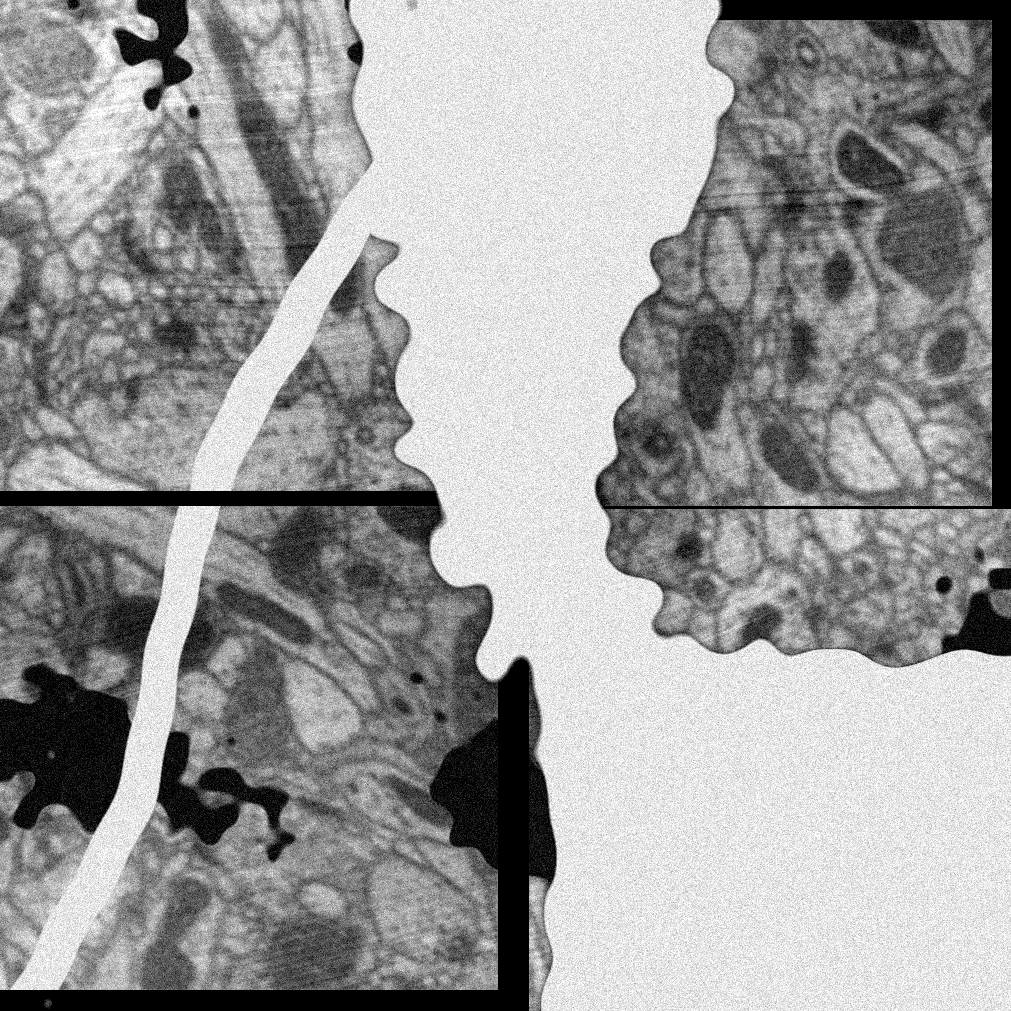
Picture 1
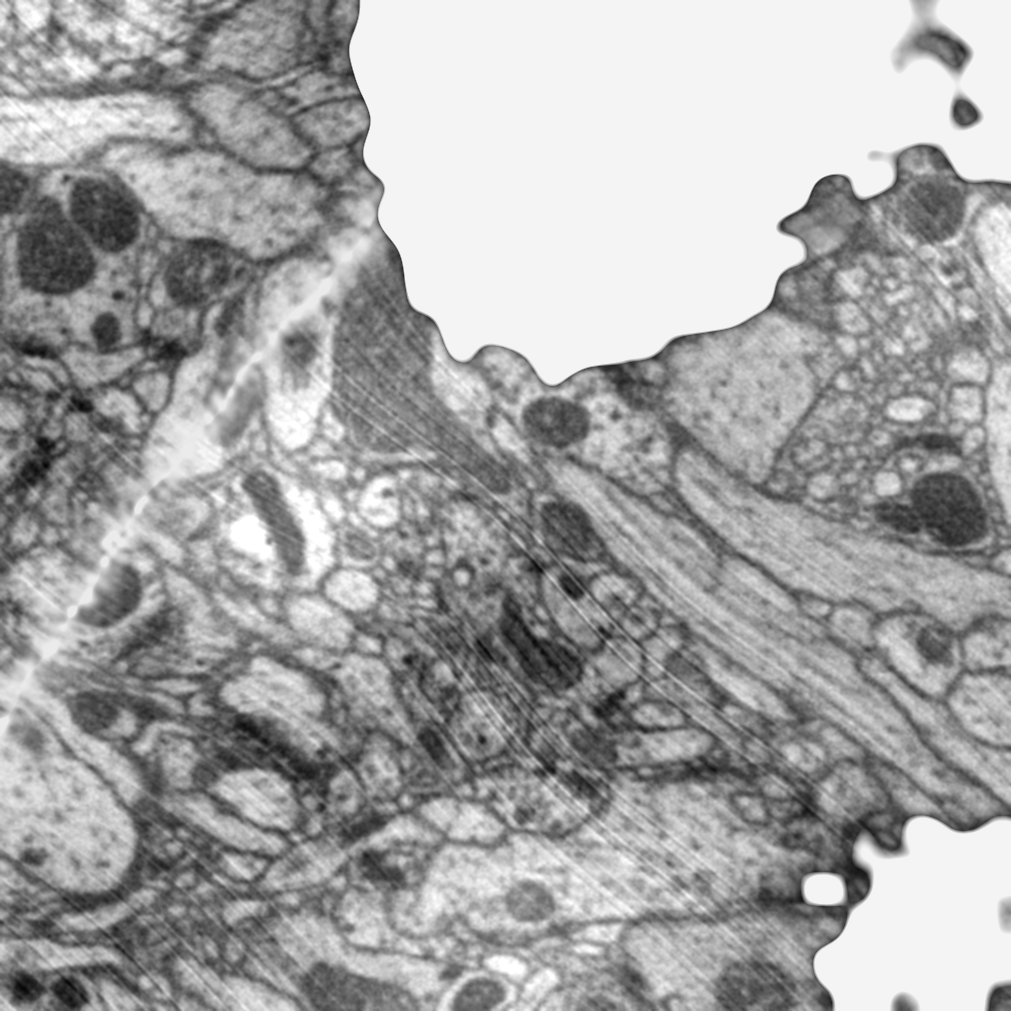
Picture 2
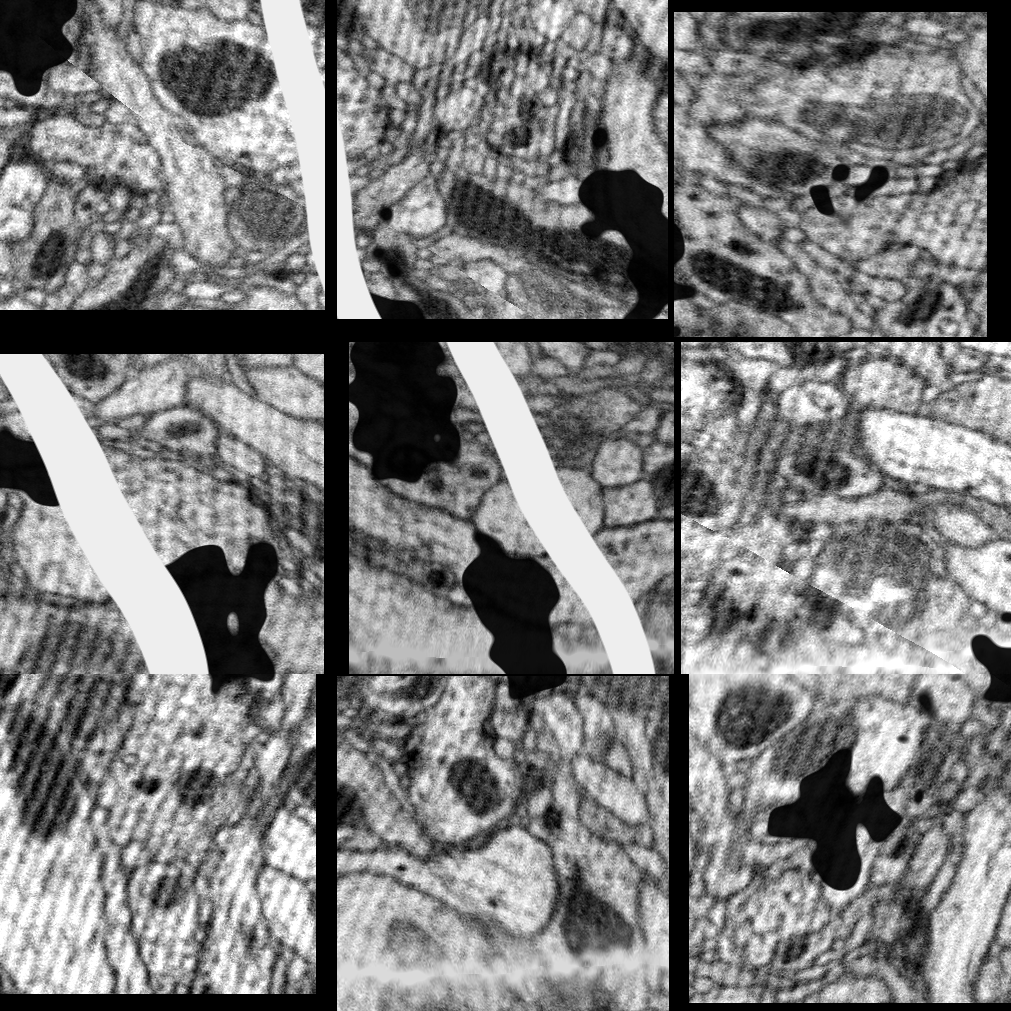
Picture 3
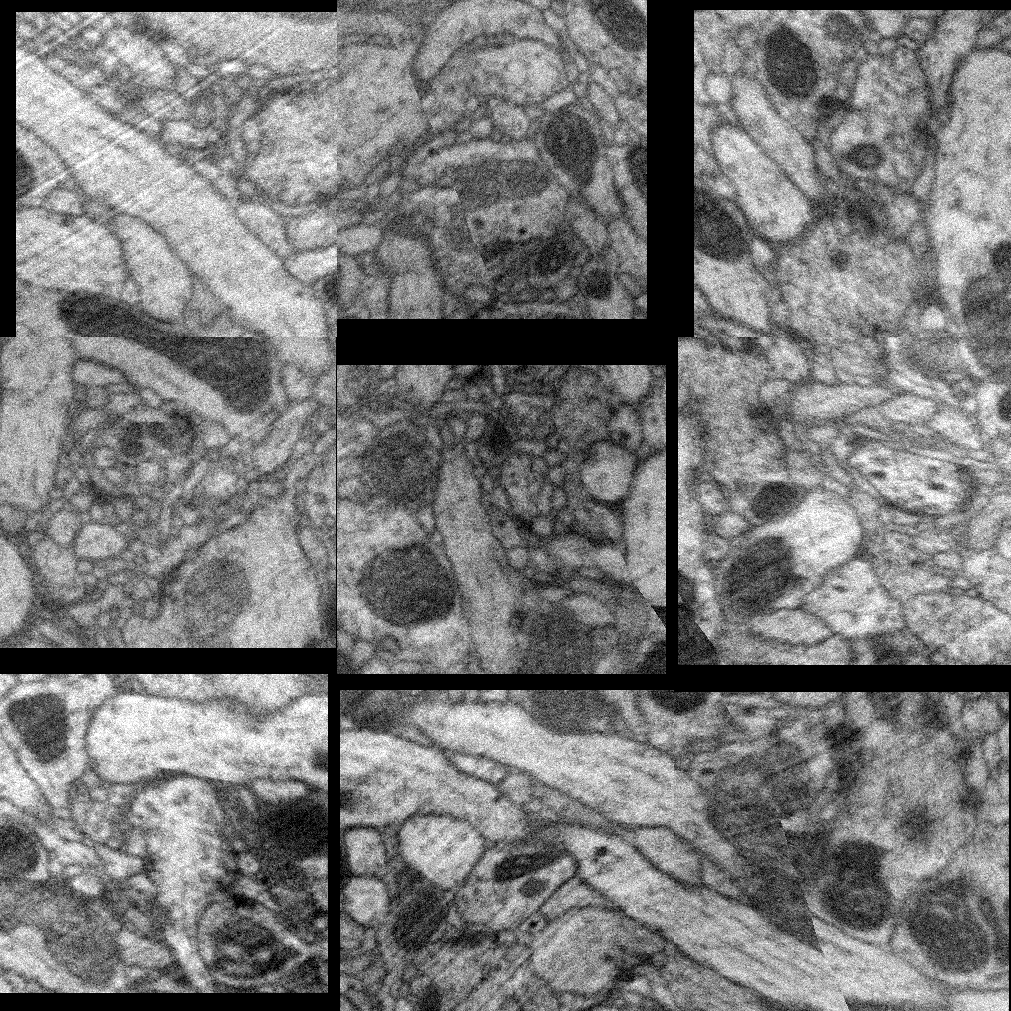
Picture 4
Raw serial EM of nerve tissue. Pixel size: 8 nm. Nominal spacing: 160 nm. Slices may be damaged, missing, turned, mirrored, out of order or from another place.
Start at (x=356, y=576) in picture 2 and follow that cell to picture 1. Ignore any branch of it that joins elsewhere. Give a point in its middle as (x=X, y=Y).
(x=737, y=551)

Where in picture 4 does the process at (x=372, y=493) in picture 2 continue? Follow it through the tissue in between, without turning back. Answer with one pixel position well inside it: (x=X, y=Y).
(x=606, y=470)

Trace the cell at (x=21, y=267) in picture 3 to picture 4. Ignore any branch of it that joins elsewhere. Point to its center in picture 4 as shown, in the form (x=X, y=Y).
(x=580, y=410)

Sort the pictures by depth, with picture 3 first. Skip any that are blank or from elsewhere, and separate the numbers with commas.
3, 4, 1, 2

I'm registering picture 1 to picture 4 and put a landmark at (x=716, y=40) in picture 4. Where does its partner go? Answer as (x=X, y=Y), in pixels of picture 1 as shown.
(x=891, y=305)

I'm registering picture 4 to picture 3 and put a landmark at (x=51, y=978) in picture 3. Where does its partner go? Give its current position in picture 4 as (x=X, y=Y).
(x=1004, y=83)

